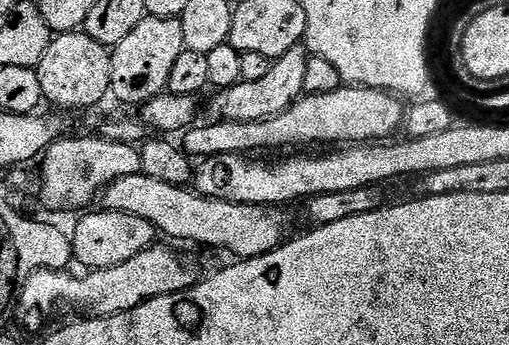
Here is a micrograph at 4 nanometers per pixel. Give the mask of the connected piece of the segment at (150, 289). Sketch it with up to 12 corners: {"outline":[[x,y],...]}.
{"outline":[[154,244],[123,264],[31,272],[16,321],[56,306],[109,318],[189,290],[199,273]]}

